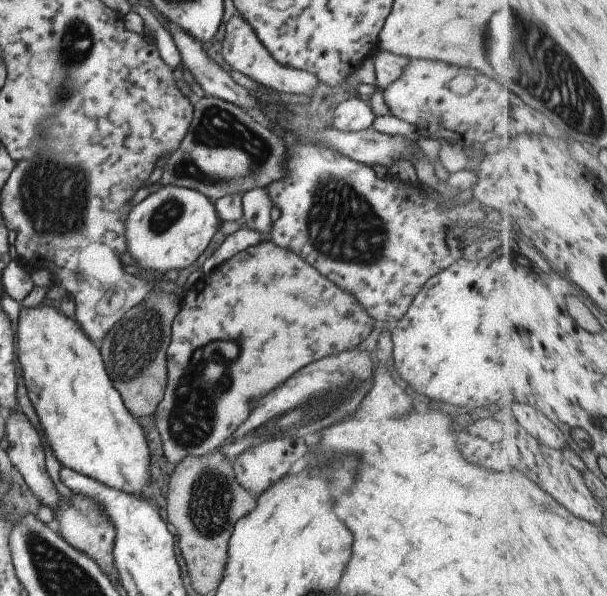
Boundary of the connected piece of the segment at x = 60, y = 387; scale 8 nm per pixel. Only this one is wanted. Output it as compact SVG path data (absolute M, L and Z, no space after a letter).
M41 303L39 306L31 306L30 308L26 308L25 306L20 307L19 317L17 317L17 353L19 353L19 363L21 363L21 369L23 369L25 387L31 387L31 389L27 389L27 393L29 393L27 397L31 399L31 403L33 403L33 407L35 407L35 412L39 416L39 421L42 424L41 427L43 427L47 441L49 445L51 445L53 453L61 463L61 466L77 470L111 488L149 498L149 493L147 493L146 488L150 484L151 449L147 446L143 429L139 426L138 419L131 416L131 413L129 413L122 401L122 396L111 384L104 362L102 361L98 344L88 338L76 321L64 315L60 310L54 309L51 305Z

